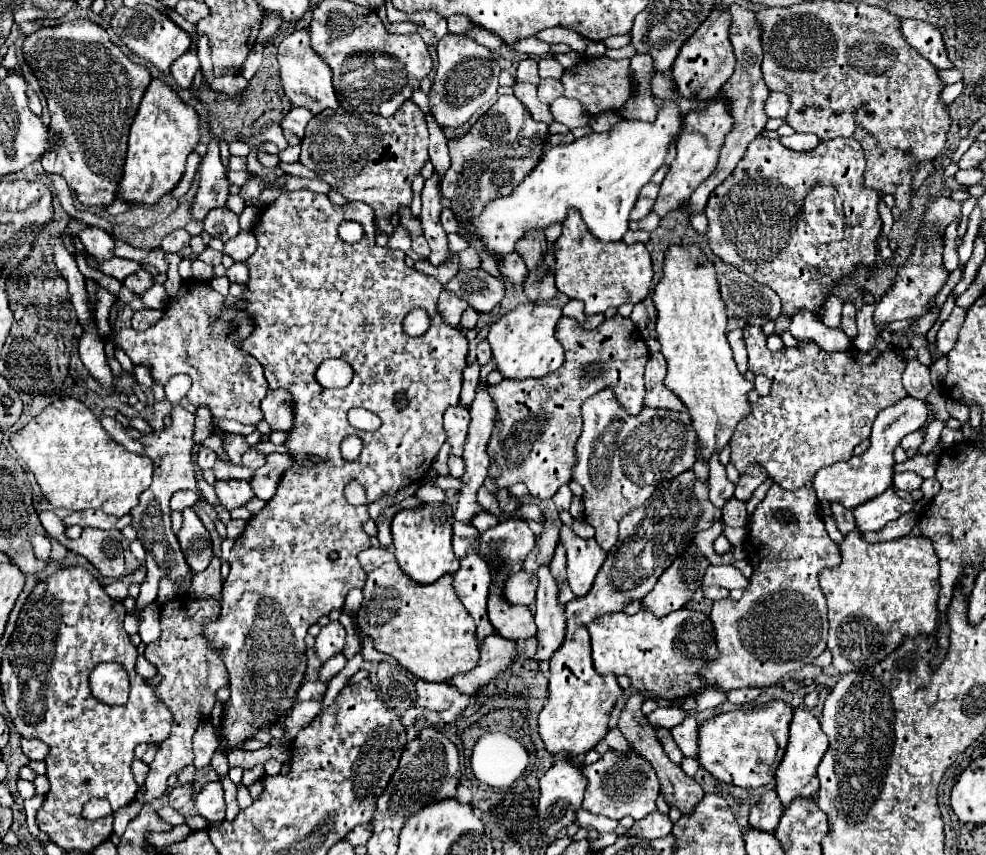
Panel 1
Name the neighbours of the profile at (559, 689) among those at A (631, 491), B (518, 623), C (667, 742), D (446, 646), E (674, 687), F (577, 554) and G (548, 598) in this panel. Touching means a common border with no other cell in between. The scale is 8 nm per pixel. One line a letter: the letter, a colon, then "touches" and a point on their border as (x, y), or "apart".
A: touches (644, 504)
B: apart
C: apart
D: apart
E: touches (589, 645)
F: touches (594, 579)
G: touches (565, 632)

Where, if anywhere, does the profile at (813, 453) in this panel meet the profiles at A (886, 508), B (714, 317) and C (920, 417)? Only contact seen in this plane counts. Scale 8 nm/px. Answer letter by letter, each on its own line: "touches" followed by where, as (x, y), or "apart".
A: apart
B: touches (738, 423)
C: touches (881, 410)

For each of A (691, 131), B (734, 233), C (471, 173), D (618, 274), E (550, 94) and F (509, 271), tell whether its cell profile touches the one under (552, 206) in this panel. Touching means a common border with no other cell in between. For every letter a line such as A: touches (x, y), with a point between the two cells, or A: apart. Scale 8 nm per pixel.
A: touches (680, 127)
B: apart
C: touches (512, 189)
D: touches (586, 226)
E: apart
F: touches (506, 255)

